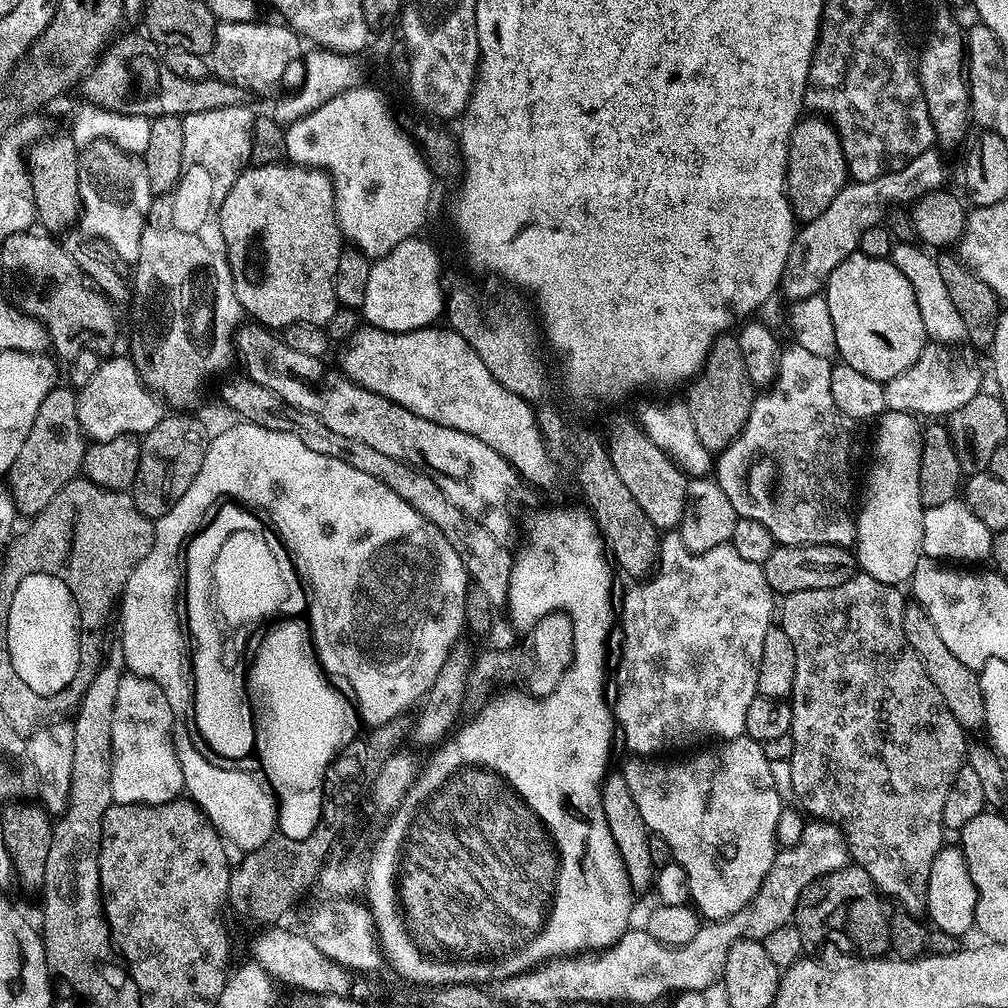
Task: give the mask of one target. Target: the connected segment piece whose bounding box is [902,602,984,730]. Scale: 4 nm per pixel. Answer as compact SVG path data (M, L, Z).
M908 602L904 605L902 614L902 630L906 634L906 642L914 646L914 654L918 654L918 662L922 662L922 670L934 682L938 694L942 694L942 702L954 714L954 718L965 730L976 729L984 723L984 711L982 710L982 690L980 689L980 677L977 669L966 666L966 662L958 662L958 658L949 648L942 637L938 635L938 629L934 622L930 622L930 614L921 604Z

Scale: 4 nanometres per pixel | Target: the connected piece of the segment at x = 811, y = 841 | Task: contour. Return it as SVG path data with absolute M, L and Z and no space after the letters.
M813 819L811 822L805 823L804 830L802 832L802 838L800 841L794 845L785 847L783 850L777 851L774 862L770 866L770 870L766 874L766 878L762 882L760 889L750 903L747 904L745 908L738 910L733 916L727 916L724 920L717 920L715 922L705 923L694 935L694 938L690 939L690 942L686 942L685 945L678 945L672 947L669 944L663 944L655 940L652 935L650 935L647 930L643 927L636 928L633 927L631 930L624 932L620 936L620 939L612 945L611 948L601 951L599 954L582 954L577 958L557 958L553 961L545 963L543 966L538 966L534 968L531 972L524 972L521 976L515 976L509 980L501 980L495 985L496 988L493 992L489 991L487 993L487 1003L489 1005L493 1004L514 1004L520 1002L522 1004L560 1004L566 1000L625 1000L628 1004L652 1004L655 1000L660 999L662 996L668 995L670 992L688 992L684 994L694 994L690 992L704 992L707 990L711 984L719 985L721 983L724 967L726 966L726 954L730 950L730 946L734 942L739 940L759 940L761 942L766 938L766 934L770 934L770 930L778 930L778 926L789 923L796 915L796 899L802 894L802 890L807 884L811 884L817 876L825 876L828 872L833 872L838 868L843 868L849 863L850 857L848 854L848 848L846 841L840 831L835 825L829 824L827 820Z

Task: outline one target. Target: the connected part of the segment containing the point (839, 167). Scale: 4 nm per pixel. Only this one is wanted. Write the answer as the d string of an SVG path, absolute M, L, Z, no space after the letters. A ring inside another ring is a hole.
M823 118L797 120L788 143L788 182L786 191L797 221L807 222L818 218L836 195L849 183L850 177L844 151L838 134Z

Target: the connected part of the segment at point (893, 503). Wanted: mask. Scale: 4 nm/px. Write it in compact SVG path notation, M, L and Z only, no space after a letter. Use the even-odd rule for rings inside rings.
M887 410L877 417L874 426L874 452L877 459L864 478L862 500L860 502L859 499L854 518L854 555L859 569L865 575L900 586L911 579L923 551L924 507L920 488L923 429L913 413Z

